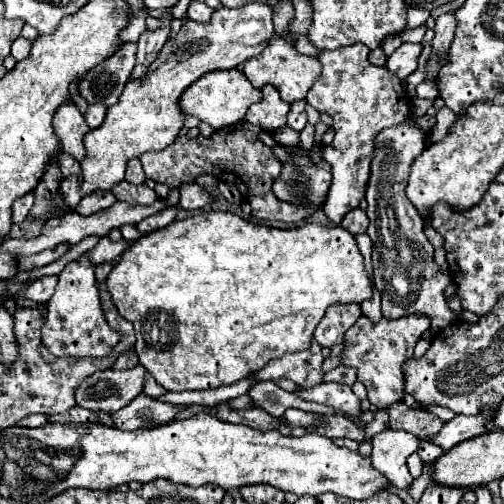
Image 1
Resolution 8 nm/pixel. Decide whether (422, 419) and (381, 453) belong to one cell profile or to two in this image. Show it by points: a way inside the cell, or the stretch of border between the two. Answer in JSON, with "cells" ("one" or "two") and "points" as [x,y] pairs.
{"cells":"two","points":[[389,427],[392,430],[403,430],[406,432],[410,432],[410,434],[416,436],[416,438],[418,438],[419,441]]}

